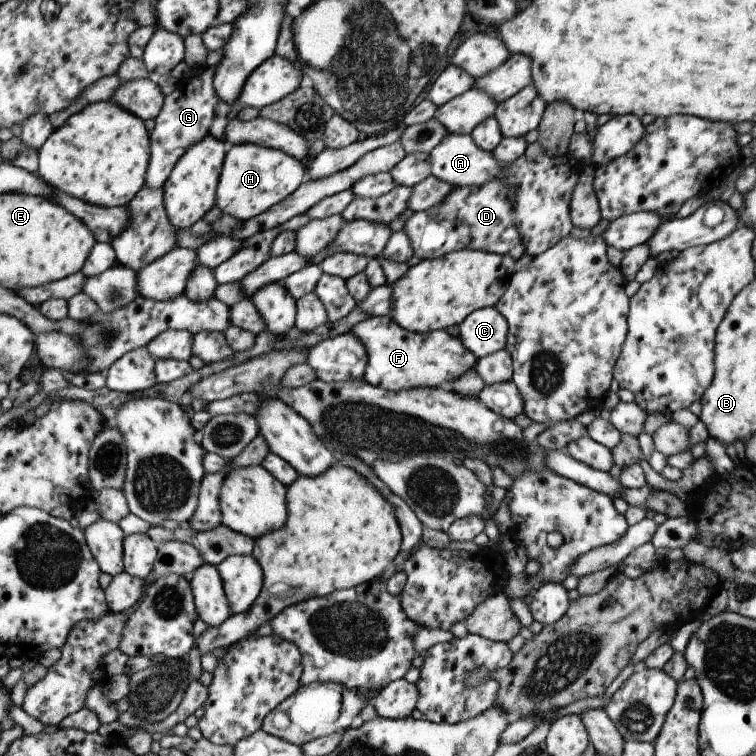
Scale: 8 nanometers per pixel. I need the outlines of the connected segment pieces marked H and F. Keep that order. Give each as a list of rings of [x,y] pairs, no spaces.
[[[255,143],[229,145],[216,184],[215,205],[222,214],[246,221],[287,198],[304,176],[304,166],[280,150]]]
[[[389,314],[370,316],[357,323],[349,333],[359,339],[366,352],[366,367],[362,378],[371,386],[381,387],[386,391],[439,387],[469,371],[477,360],[461,344],[458,337],[450,336],[443,329],[435,329],[425,334],[412,333],[401,328]]]

